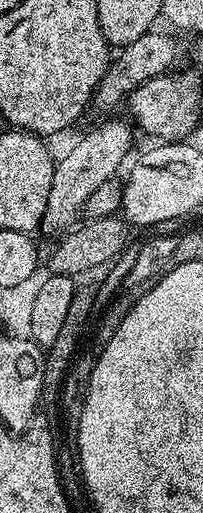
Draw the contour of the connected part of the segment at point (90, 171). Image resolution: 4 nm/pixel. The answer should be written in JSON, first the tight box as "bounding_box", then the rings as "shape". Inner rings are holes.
{"bounding_box":[43,120,133,233],"shape":[[[124,120],[105,121],[100,128],[85,133],[63,157],[58,157],[53,170],[53,186],[49,186],[49,202],[43,215],[44,229],[48,228],[51,232],[60,231],[59,233],[70,229],[80,219],[79,212],[81,216],[97,186],[101,186],[101,182],[112,179],[118,173],[115,171],[122,166],[123,159],[131,148],[131,132],[133,133],[132,125]]]}

